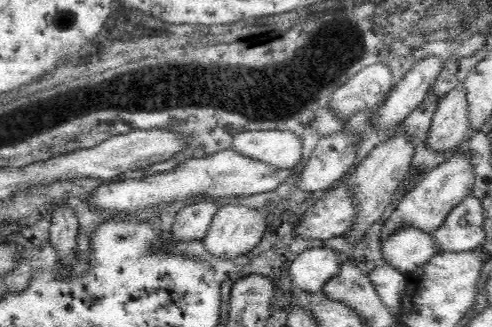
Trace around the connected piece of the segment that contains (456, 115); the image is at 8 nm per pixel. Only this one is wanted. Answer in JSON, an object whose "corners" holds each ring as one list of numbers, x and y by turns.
{"corners":[[461,83,438,101,423,142,424,147,435,154,451,151,467,138,467,133,467,100]]}

